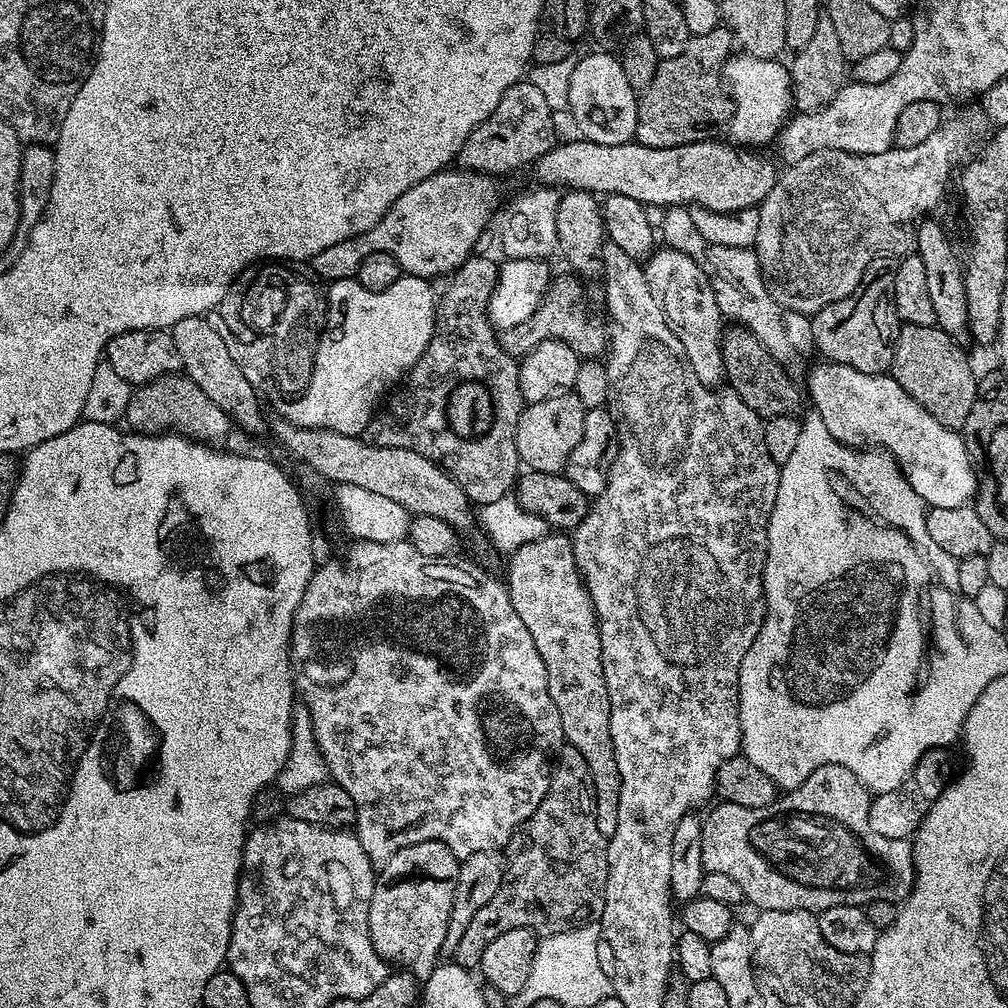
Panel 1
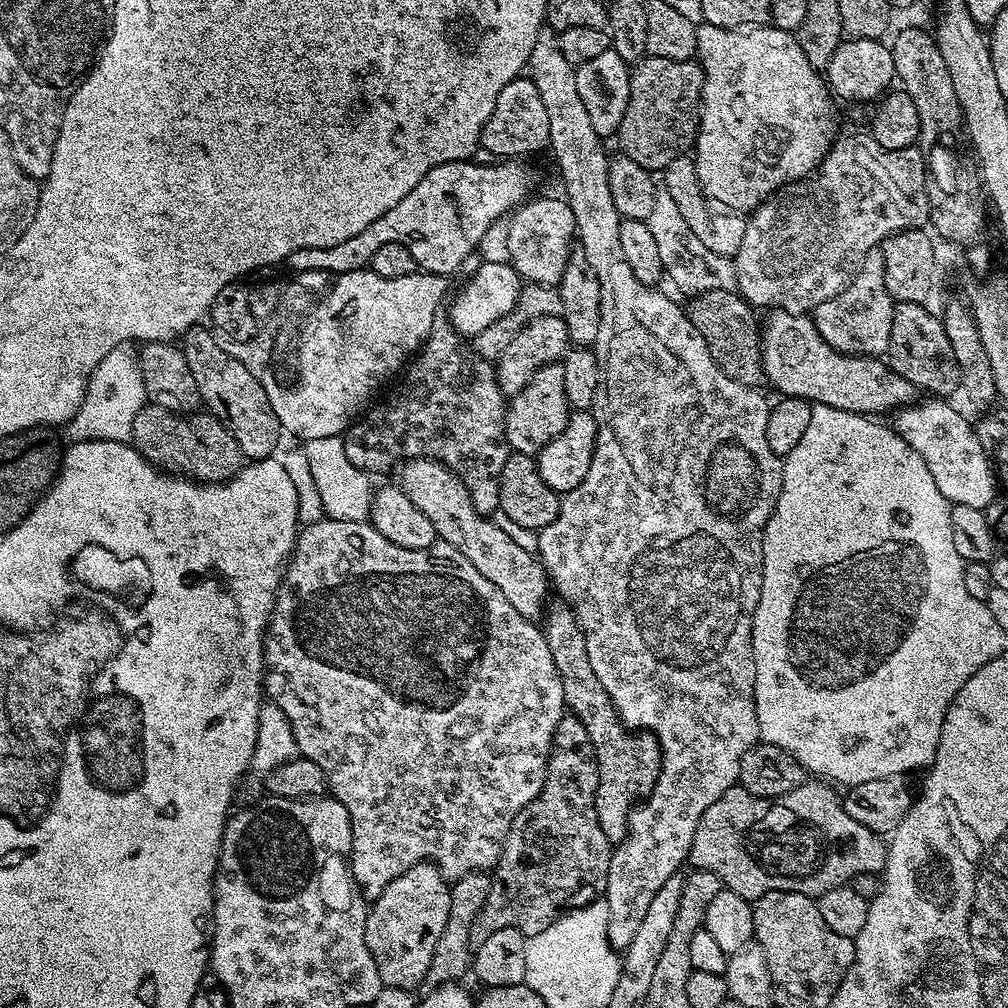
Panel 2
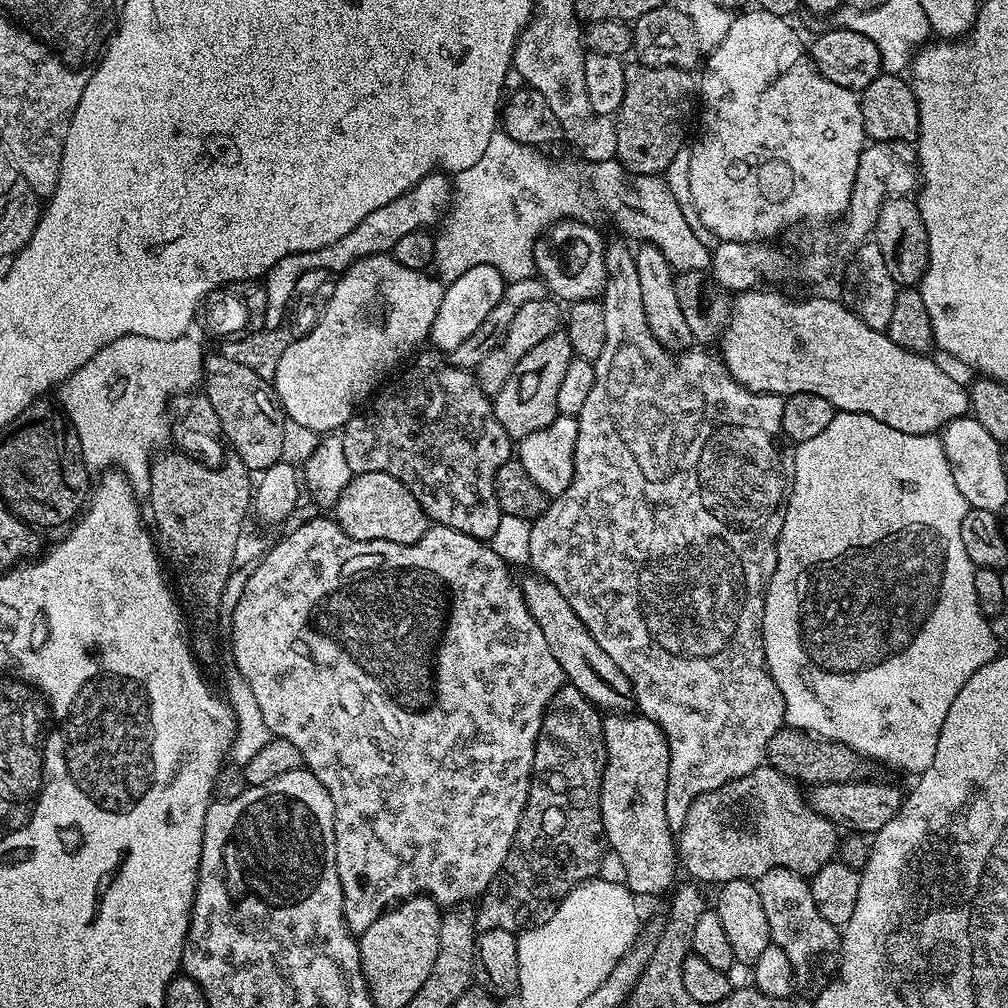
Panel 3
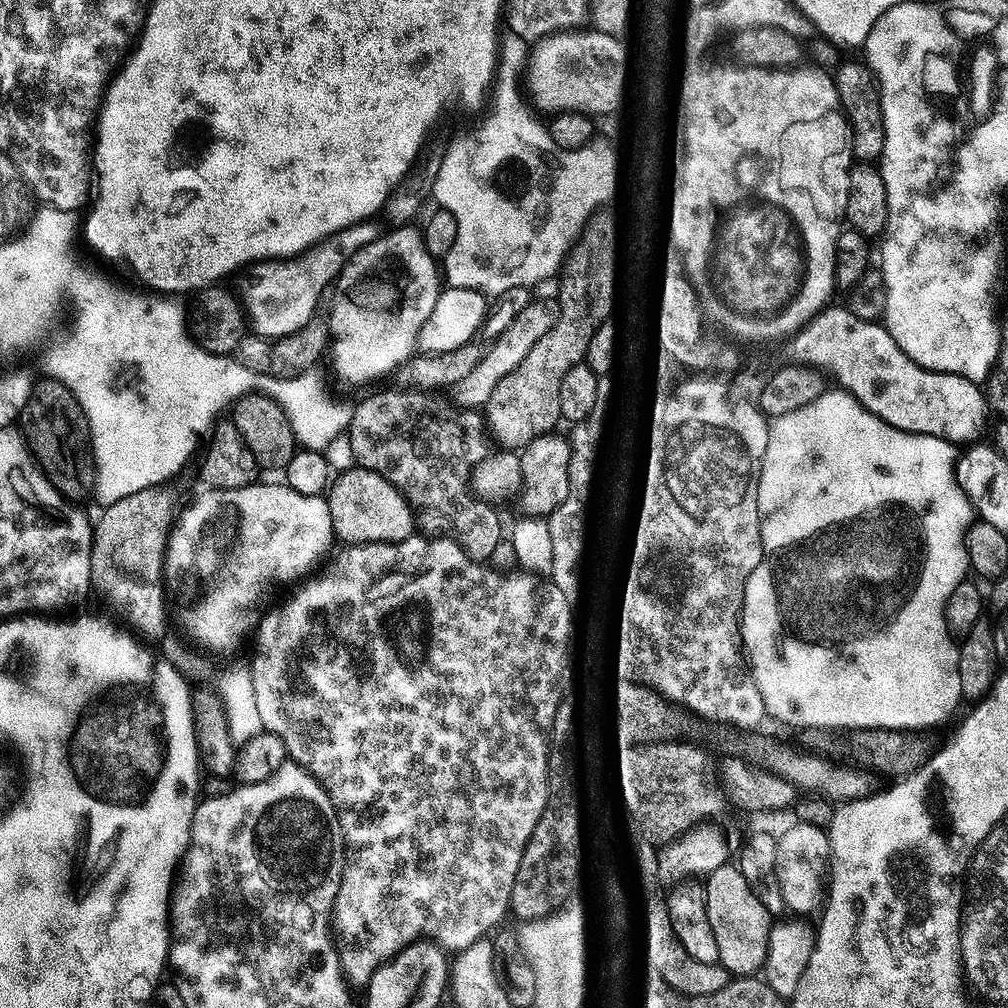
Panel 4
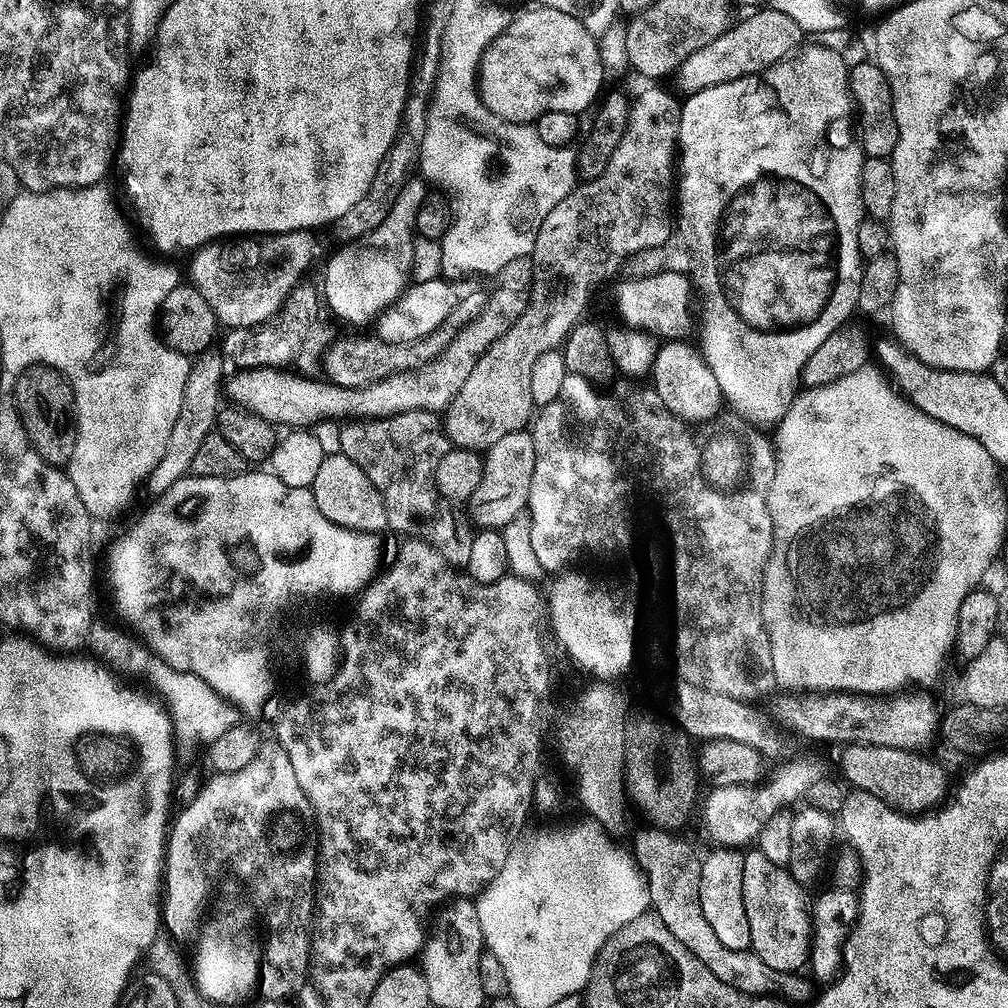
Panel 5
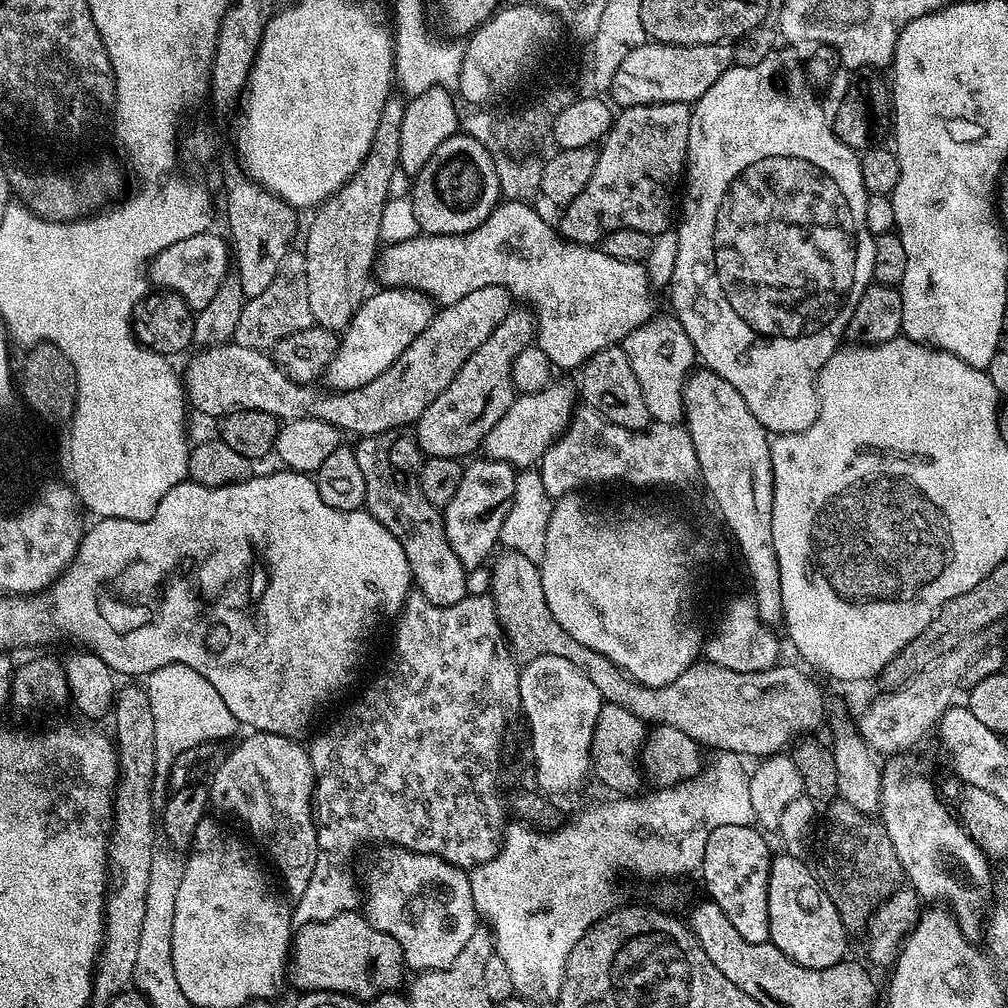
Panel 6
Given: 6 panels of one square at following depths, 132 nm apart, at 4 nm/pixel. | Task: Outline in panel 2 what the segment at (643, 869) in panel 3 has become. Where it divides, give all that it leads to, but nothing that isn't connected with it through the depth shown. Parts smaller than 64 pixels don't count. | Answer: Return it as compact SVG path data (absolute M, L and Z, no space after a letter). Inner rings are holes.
M563 602L549 603L543 617L542 631L546 646L550 646L550 658L558 670L562 682L562 694L567 711L582 722L586 734L590 734L592 752L598 766L596 787L596 813L606 838L619 842L626 835L628 813L641 798L647 797L660 773L660 743L647 730L632 731L620 723L610 694L598 682L594 666L590 666L590 654L586 654L584 631L578 626L576 615Z

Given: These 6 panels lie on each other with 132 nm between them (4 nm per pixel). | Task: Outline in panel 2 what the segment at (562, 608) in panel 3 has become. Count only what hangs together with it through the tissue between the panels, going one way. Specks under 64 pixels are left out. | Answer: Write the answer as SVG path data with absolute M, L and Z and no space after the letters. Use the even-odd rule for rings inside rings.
M409 459L400 469L402 470L398 487L406 494L406 498L410 498L410 502L414 502L414 506L418 506L418 510L422 510L422 514L426 514L426 518L430 518L430 522L434 522L437 537L443 543L454 546L454 550L458 550L458 554L465 556L474 565L474 570L478 570L478 574L482 574L482 578L494 582L494 586L498 586L498 590L502 590L506 602L510 602L510 606L514 606L514 610L518 610L518 614L535 621L545 611L546 601L549 599L549 597L547 598L548 592L550 593L550 581L545 573L544 565L540 563L539 559L533 553L522 550L522 546L518 546L518 542L514 542L514 538L510 538L510 534L505 534L499 528L495 519L477 513L476 508L472 505L471 494L463 482L455 471L444 467L440 461Z

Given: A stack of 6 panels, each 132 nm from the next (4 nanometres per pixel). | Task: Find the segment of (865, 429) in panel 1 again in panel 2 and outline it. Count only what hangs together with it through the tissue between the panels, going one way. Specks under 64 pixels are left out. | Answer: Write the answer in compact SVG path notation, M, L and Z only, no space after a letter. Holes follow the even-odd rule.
M932 402L901 408L895 413L895 431L926 462L926 470L934 478L934 486L948 499L949 505L961 504L987 509L998 495L994 469L976 436L975 427L948 402Z

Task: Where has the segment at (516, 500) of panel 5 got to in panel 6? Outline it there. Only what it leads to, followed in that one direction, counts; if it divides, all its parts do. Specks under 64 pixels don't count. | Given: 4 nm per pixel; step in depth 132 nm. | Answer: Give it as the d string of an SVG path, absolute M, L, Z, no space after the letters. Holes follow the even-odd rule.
M473 459L473 464L468 464L463 469L464 477L461 478L454 498L451 498L449 504L442 509L446 538L450 538L450 547L453 548L454 554L458 554L458 562L462 562L462 566L469 570L483 568L493 559L501 543L500 531L503 528L503 520L514 500L518 473L511 464L501 460L479 459Z

